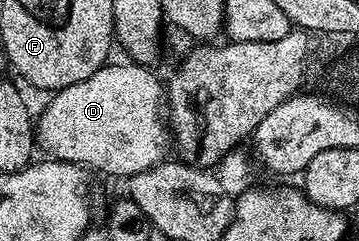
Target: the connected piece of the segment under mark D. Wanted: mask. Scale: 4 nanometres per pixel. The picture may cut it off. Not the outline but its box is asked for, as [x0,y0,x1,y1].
[34,61,169,177]

